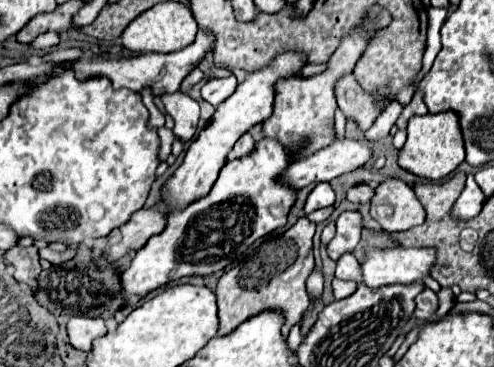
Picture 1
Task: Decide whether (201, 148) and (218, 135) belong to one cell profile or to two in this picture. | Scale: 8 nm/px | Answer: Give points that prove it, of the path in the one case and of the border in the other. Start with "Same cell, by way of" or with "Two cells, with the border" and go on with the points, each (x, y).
Same cell, by way of (214, 148)

